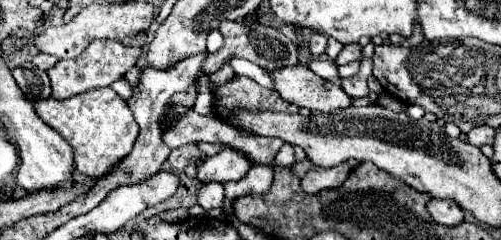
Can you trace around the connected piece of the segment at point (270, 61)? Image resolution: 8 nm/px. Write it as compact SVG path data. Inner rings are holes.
M223 21L219 25L219 31L225 37L225 45L223 45L223 49L219 49L219 53L209 53L203 73L215 73L221 65L229 63L233 57L247 59L247 61L251 61L251 63L267 69L267 71L283 69L287 65L299 65L297 45L273 27L265 27L261 23L247 23L247 21Z

